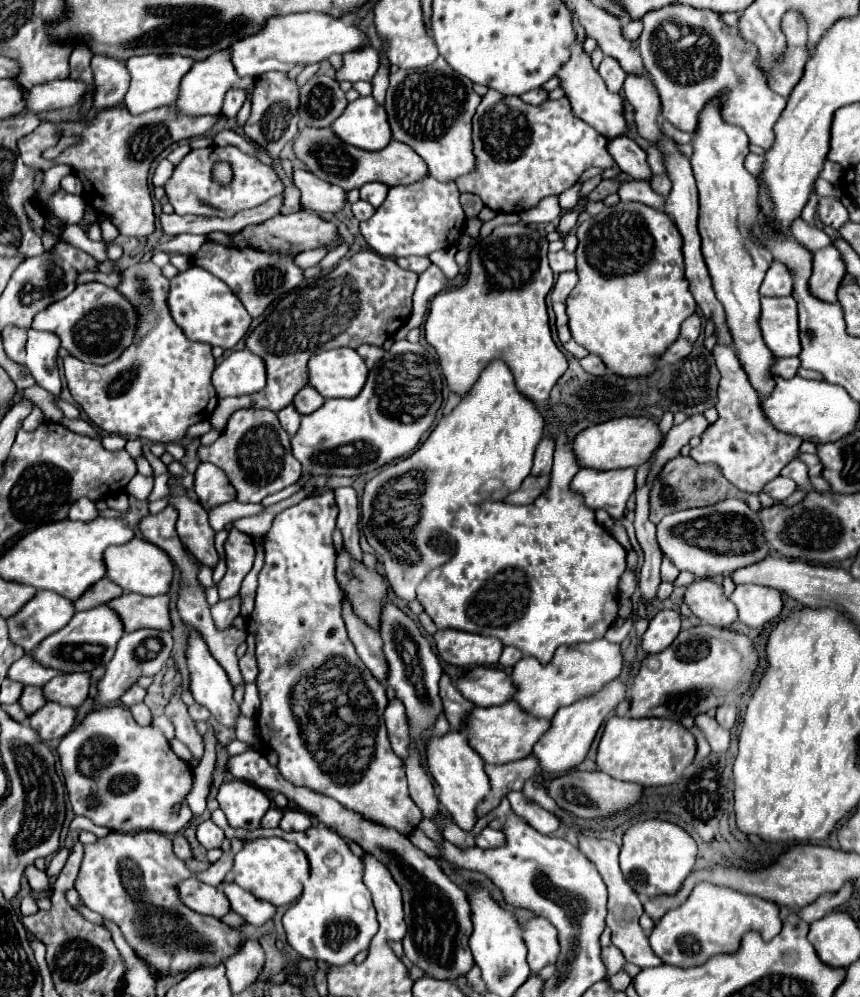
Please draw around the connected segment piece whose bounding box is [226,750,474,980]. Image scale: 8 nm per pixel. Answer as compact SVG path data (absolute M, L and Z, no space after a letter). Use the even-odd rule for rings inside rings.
M246 750L238 756L230 756L228 760L228 772L244 782L250 782L262 790L270 792L282 792L288 796L288 800L296 802L300 808L304 808L308 814L312 814L318 822L336 828L340 836L346 836L360 844L366 852L376 856L380 862L384 862L396 884L402 888L402 900L404 900L404 916L406 916L406 926L408 932L402 940L404 944L404 954L406 958L422 968L428 976L438 978L438 980L454 980L472 968L474 960L470 954L468 938L472 934L472 920L470 920L470 904L466 900L466 894L448 880L448 876L440 870L438 862L420 848L416 848L406 836L398 834L396 830L378 826L374 822L364 822L356 812L350 812L336 804L336 800L320 796L308 788L298 788L284 780L280 776L280 770L272 766L262 752L258 750Z

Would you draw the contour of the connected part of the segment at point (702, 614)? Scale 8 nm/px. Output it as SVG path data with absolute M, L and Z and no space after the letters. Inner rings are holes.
M696 578L692 584L688 584L684 602L694 616L718 628L730 628L730 624L738 618L736 606L724 596L722 586L712 578Z

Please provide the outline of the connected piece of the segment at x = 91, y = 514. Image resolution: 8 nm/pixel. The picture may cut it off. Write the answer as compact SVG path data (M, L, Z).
M88 498L76 500L76 502L72 504L70 512L68 512L68 518L70 518L70 520L82 520L82 522L86 522L86 520L96 520L98 516L100 516L100 514L98 514L98 510L96 510L96 504L94 504L92 500L88 500Z

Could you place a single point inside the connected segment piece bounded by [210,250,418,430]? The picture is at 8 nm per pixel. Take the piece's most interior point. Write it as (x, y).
(366, 299)

